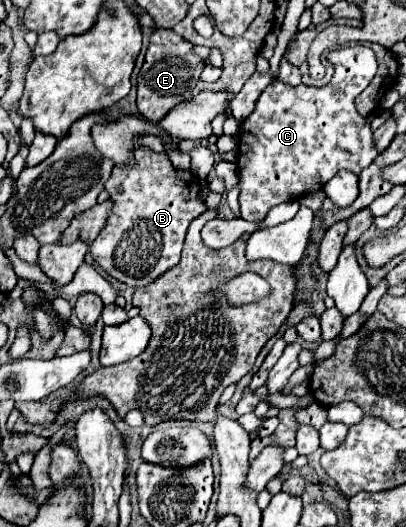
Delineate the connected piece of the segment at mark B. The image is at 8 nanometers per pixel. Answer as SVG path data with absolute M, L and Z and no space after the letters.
M140 147L136 159L136 167L116 167L106 181L114 209L108 225L90 245L90 253L110 277L130 287L144 287L180 261L188 225L206 211L206 205L200 201L200 181L188 179L190 175L178 171L166 155Z

